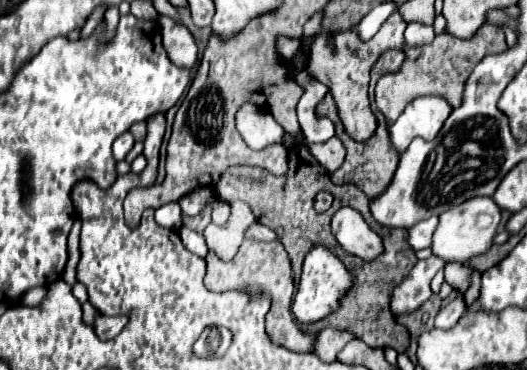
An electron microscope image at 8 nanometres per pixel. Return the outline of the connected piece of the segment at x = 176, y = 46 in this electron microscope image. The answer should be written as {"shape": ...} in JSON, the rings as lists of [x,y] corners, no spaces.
{"shape":[[[159,16],[157,18],[163,42],[165,42],[165,52],[169,54],[169,58],[173,58],[173,62],[177,62],[177,66],[193,66],[197,60],[197,46],[193,42],[191,32],[183,26],[173,22],[167,16]]]}

